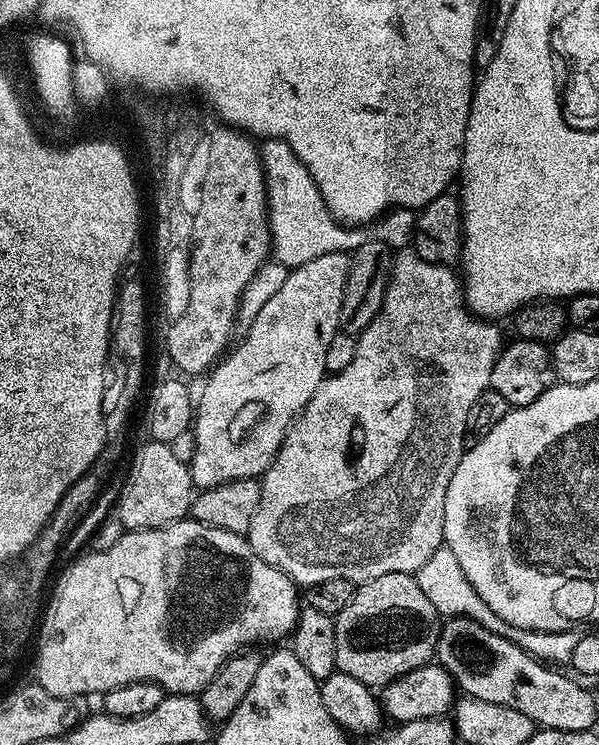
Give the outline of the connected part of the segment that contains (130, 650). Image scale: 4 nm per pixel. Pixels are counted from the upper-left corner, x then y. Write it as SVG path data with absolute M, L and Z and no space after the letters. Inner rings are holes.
M185 518L183 520L176 520L172 524L167 524L165 528L138 528L135 530L125 531L122 538L118 538L118 542L114 542L114 546L110 546L110 550L102 550L101 552L94 552L91 550L85 551L85 556L80 556L64 573L60 576L60 581L56 584L56 589L51 589L50 599L47 601L46 607L42 612L42 623L38 628L38 644L40 640L40 657L36 660L36 676L34 676L35 683L42 685L46 690L50 690L50 694L55 696L66 696L69 698L84 698L87 692L97 692L97 694L103 694L114 690L118 686L126 686L130 682L154 682L164 688L165 693L175 694L178 696L196 696L201 693L206 685L211 681L216 674L218 674L219 668L230 659L231 656L236 653L245 651L249 646L258 646L254 644L260 644L263 640L280 640L283 638L291 637L292 631L296 628L296 623L300 617L300 610L302 607L302 596L298 593L298 585L292 581L289 576L282 570L278 570L274 566L270 566L266 562L262 562L262 558L258 558L258 554L254 554L254 550L248 545L247 539L239 532L231 532L230 530L222 530L221 528L215 528L214 526L206 526L202 522L191 518Z

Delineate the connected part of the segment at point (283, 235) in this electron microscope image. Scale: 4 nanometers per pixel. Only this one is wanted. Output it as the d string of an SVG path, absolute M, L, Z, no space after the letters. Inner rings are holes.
M264 140L259 145L260 165L264 168L264 191L268 202L268 228L272 232L272 251L275 263L284 265L291 270L302 266L314 258L322 258L322 254L334 254L335 252L355 252L358 246L362 246L370 238L381 240L390 250L404 250L412 243L412 235L416 233L416 212L411 208L394 208L387 214L379 217L371 225L370 231L364 226L349 226L342 224L334 218L334 214L326 206L314 178L310 178L310 170L302 166L298 154L290 150L285 140Z

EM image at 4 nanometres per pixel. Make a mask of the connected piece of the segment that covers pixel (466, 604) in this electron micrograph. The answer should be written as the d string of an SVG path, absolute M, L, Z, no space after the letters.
M446 546L436 549L414 575L418 587L422 589L422 594L430 598L434 610L439 612L441 617L465 616L486 626L486 630L494 630L494 634L499 634L502 638L514 642L514 646L518 646L522 651L528 652L541 662L547 662L552 666L571 665L574 645L578 642L578 635L575 631L535 632L534 630L522 630L522 626L510 626L510 622L502 622L502 618L498 618L498 614L494 614L494 610L490 610L490 606L486 606L486 602L478 598L478 590L470 586L470 578L462 574L462 566L458 566L458 558L454 558L454 550Z

